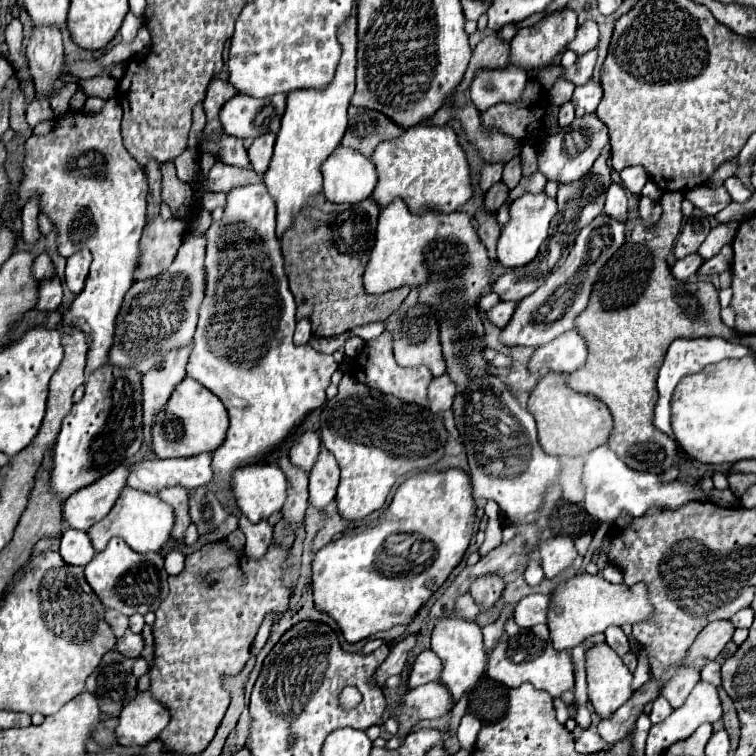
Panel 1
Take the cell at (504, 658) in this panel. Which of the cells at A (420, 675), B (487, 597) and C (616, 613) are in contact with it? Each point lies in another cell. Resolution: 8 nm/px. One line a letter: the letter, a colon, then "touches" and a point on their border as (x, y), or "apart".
A: apart
B: apart
C: touches (552, 643)

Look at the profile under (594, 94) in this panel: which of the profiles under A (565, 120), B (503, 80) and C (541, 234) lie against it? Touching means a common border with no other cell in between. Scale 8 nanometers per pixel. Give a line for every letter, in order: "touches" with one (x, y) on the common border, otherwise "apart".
A: touches (573, 107)
B: apart
C: apart

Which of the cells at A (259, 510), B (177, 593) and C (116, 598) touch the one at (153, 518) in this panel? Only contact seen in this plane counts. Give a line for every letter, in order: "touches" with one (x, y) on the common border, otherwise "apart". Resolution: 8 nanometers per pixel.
A: apart
B: apart
C: touches (128, 545)

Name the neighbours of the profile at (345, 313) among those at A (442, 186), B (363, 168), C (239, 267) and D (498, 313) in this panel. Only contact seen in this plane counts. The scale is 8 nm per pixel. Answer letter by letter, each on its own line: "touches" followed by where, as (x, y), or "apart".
A: touches (376, 201)
B: touches (344, 202)
C: touches (283, 261)
D: apart

